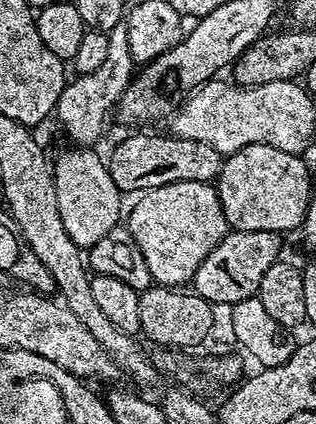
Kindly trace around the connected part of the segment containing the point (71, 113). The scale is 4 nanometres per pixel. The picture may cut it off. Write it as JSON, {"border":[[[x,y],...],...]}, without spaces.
{"border":[[[124,24],[108,31],[107,57],[103,60],[103,65],[95,68],[95,72],[77,74],[73,79],[66,81],[63,92],[57,101],[55,118],[61,121],[61,126],[65,129],[65,134],[70,138],[70,143],[81,148],[89,148],[101,138],[101,133],[105,130],[105,121],[109,114],[114,113],[115,107],[121,101],[123,92],[133,81],[135,73],[135,63],[131,56],[131,47],[127,44],[127,28]]]}

